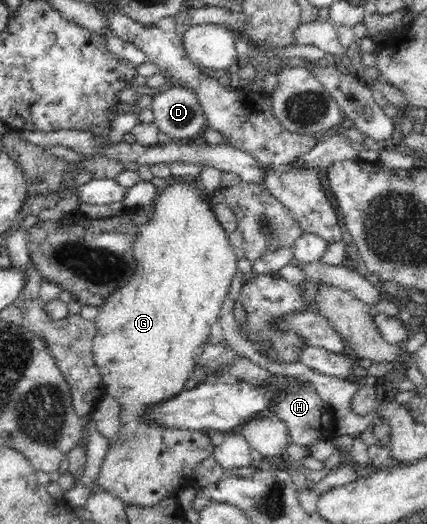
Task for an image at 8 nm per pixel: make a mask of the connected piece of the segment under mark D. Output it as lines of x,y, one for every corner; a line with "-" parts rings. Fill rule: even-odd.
169,83
151,101
154,124
173,141
186,141
207,126
196,94

